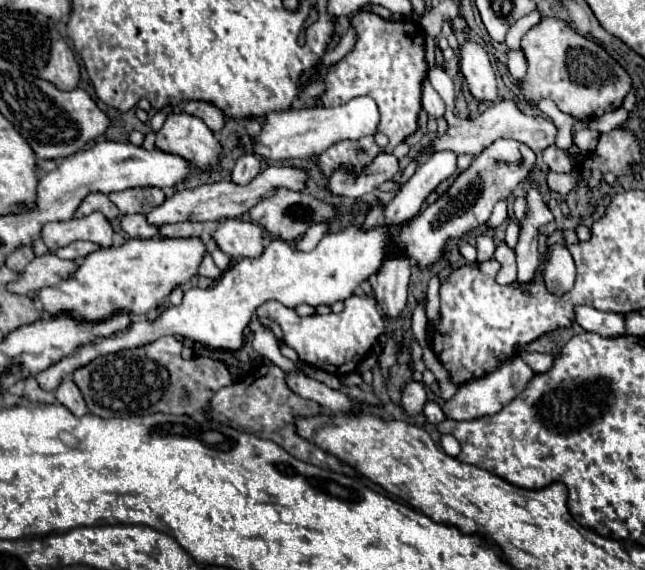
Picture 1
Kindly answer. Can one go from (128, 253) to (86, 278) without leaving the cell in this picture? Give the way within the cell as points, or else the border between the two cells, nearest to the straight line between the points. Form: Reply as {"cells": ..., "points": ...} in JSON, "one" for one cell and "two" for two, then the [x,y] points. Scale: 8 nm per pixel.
{"cells":"one","points":[[108,269]]}

